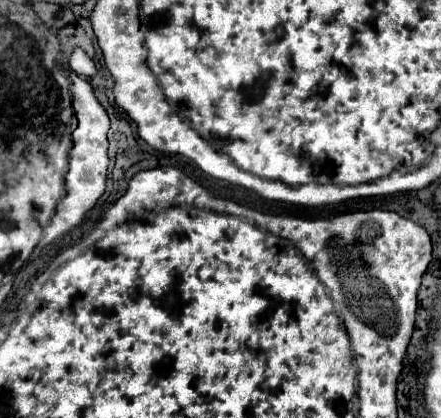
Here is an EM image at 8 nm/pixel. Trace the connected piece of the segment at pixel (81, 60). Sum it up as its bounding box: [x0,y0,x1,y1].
[69,49,97,77]

